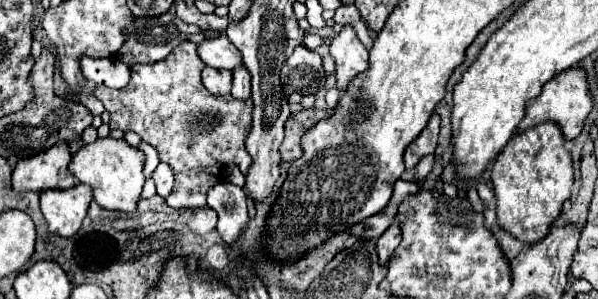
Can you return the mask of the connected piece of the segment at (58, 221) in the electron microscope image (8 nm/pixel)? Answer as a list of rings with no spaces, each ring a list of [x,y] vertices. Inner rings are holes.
[[[76,184],[68,190],[44,190],[40,192],[40,208],[46,218],[48,230],[56,236],[74,236],[86,210],[92,202],[92,190],[88,184]]]

